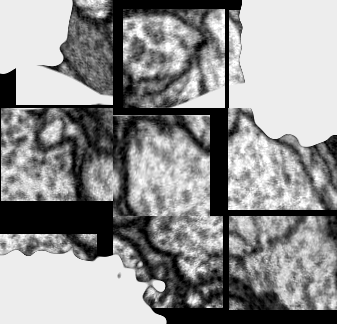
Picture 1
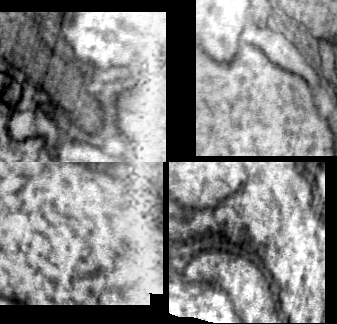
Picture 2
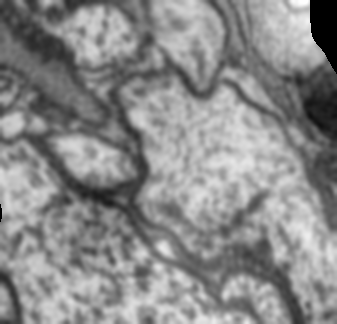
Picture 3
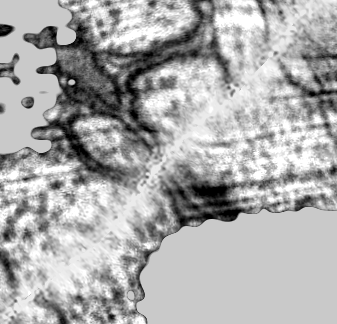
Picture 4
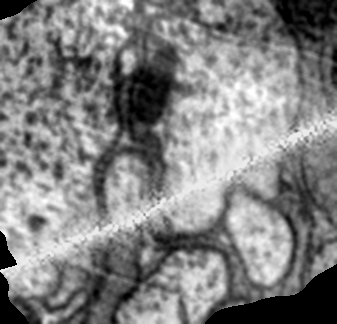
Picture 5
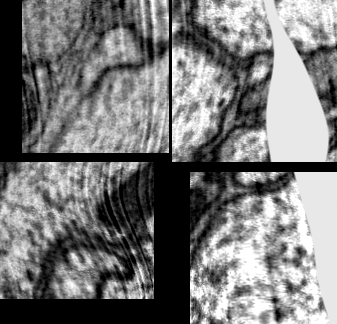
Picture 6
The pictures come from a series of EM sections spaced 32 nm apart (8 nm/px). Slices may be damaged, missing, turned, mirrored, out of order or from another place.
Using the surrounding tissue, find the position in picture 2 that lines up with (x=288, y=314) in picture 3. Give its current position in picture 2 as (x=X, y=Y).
(x=266, y=289)

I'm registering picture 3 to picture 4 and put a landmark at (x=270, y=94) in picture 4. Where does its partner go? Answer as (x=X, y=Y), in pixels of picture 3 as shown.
(x=227, y=110)

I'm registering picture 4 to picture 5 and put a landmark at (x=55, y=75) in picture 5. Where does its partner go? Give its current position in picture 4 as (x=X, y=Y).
(x=127, y=259)

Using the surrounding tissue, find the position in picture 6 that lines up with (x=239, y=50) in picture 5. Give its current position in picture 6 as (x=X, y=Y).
(x=52, y=174)

